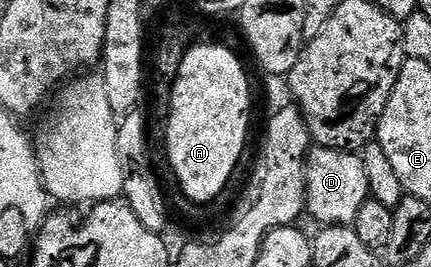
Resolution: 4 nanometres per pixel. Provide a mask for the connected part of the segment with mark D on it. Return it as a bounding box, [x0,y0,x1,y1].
[305,147,370,226]

